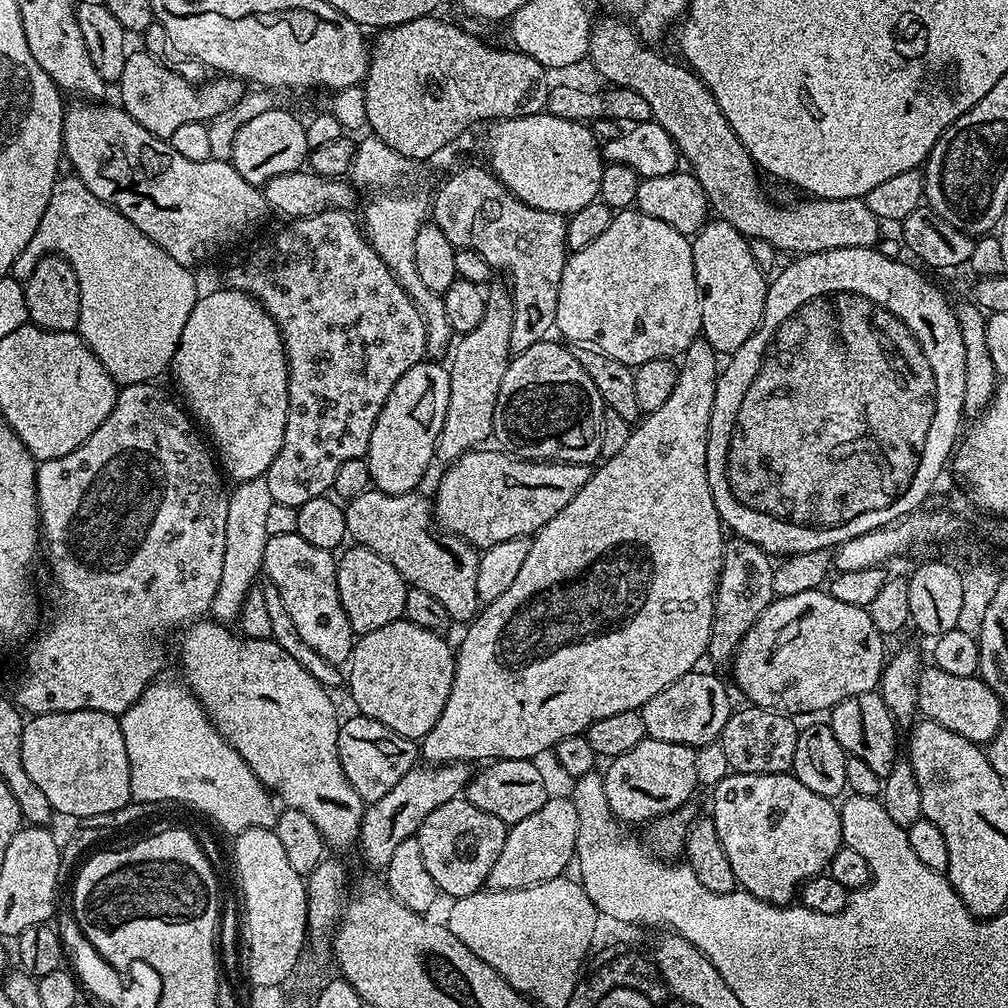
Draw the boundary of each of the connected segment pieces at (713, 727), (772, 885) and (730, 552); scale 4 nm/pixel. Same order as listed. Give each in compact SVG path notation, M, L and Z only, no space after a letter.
M693 670L682 678L670 682L666 690L654 694L650 702L639 709L647 735L653 740L678 742L691 748L703 749L703 744L715 745L719 741L726 722L732 717L734 703L728 697L728 688L716 676Z
M732 772L727 775L717 782L712 792L710 819L718 830L726 858L730 858L730 870L734 870L737 885L768 904L791 905L805 882L821 875L842 847L844 835L840 825L840 809L829 797L814 794L814 790L802 786L802 782L791 774Z
M733 535L725 539L724 557L720 581L716 587L714 602L714 622L710 630L710 642L706 653L707 659L716 664L727 665L735 657L742 638L758 622L762 610L772 603L772 570L774 560L769 553L763 552L754 542L744 540L741 536Z

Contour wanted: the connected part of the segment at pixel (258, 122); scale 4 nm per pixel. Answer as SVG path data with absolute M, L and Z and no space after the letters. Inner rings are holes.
M268 108L258 114L258 118L250 118L250 122L238 130L238 138L234 138L230 163L238 170L238 174L242 174L242 178L246 178L246 182L262 186L270 178L278 178L278 174L295 172L309 155L305 121L299 120L292 112L283 112L282 108Z

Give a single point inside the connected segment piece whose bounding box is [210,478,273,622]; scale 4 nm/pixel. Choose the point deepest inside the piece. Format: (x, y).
(248, 505)

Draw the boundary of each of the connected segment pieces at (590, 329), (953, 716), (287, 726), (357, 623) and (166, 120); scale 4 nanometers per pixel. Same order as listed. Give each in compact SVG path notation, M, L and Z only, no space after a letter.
M620 210L615 213L606 226L606 230L590 246L569 255L566 266L562 270L562 282L558 286L558 314L556 315L555 331L561 332L565 336L563 339L569 345L574 342L588 344L591 348L602 350L602 354L610 354L610 358L618 358L618 362L623 364L645 364L651 360L667 360L679 357L701 335L700 331L700 291L696 285L696 275L694 274L694 258L692 257L692 245L689 237L678 234L666 222L658 222L658 218L650 218L638 210Z
M935 666L921 667L916 679L916 707L923 719L938 722L938 726L946 726L946 730L954 730L954 734L962 734L962 738L981 746L998 734L1000 725L1006 720L1005 705L984 680L976 676L958 678Z
M201 618L179 633L183 683L199 700L224 741L242 754L246 766L254 770L256 777L284 808L306 814L306 818L318 826L329 849L348 848L351 844L353 847L360 839L360 823L366 805L358 790L350 786L338 758L341 721L336 720L336 708L328 697L331 696L329 689L323 688L309 672L302 670L302 666L298 666L298 662L294 662L294 658L271 638L243 640L240 636L232 636L228 628L231 627L215 619Z
M345 547L336 560L336 585L342 610L346 610L346 618L350 618L352 631L363 634L370 630L379 630L381 626L390 626L390 622L404 616L409 587L398 570L394 570L394 566L386 562L386 558L374 554L374 550L369 548L351 547Z
M132 50L126 58L126 66L122 66L122 78L118 81L119 103L143 128L150 130L150 134L170 138L178 126L186 126L186 122L213 120L244 97L245 81L223 74L212 79L216 80L209 79L199 86L191 84L161 64L155 56L149 56L143 50Z

